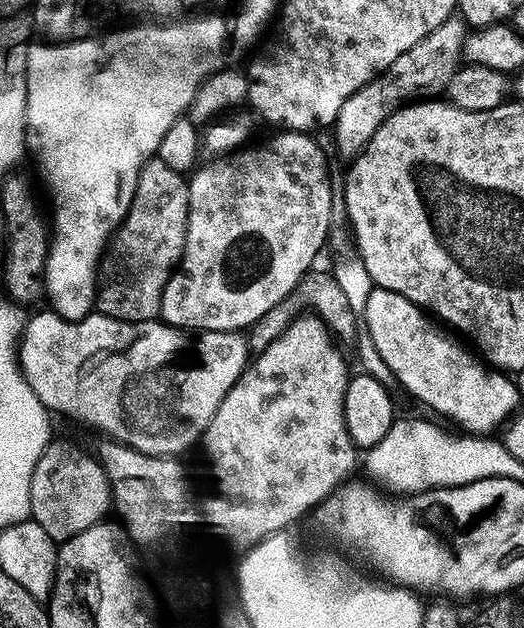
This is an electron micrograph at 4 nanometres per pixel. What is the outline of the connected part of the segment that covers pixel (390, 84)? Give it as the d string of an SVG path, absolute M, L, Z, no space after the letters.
M452 17L446 19L433 33L429 33L413 49L401 53L393 65L389 65L380 75L376 75L345 105L341 105L341 113L337 113L333 124L335 131L335 147L344 155L347 161L361 154L365 145L377 133L377 129L395 111L399 110L401 104L406 105L416 101L427 101L432 97L439 97L446 92L447 83L453 77L453 73L461 66L463 54L463 41L469 34L469 28L462 18Z

